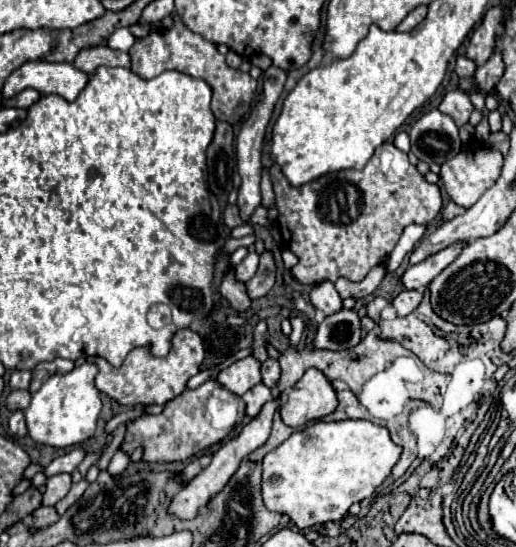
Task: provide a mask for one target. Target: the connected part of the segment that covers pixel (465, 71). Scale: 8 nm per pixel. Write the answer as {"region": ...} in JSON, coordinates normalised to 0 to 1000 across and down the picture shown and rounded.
{"region":[[[890,101],[890,104],[886,104],[882,133],[886,133],[890,141],[913,141],[913,137],[921,133],[921,126],[924,126],[924,119],[921,119],[909,104],[901,104],[901,101]]]}

